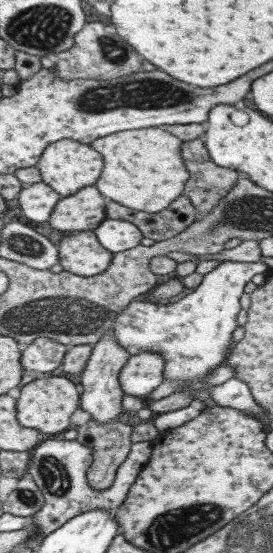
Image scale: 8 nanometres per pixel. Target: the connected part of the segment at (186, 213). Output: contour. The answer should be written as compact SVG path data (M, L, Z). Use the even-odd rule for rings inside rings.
M181 193L164 210L157 213L130 210L110 199L104 198L104 217L132 223L142 237L163 241L177 235L198 216L189 198Z

